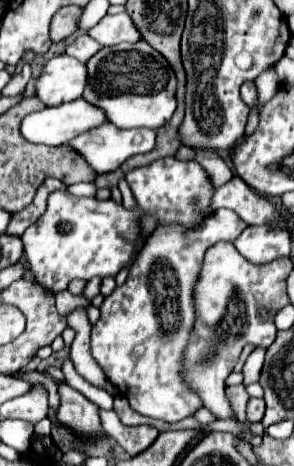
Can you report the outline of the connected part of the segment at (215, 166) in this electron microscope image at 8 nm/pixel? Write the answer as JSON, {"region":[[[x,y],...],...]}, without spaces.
{"region":[[[184,145],[184,147],[178,149],[176,157],[178,157],[178,159],[194,159],[194,161],[198,161],[198,163],[206,169],[206,173],[210,175],[212,183],[218,185],[218,187],[224,185],[226,181],[230,181],[232,175],[234,175],[232,167],[228,167],[228,163],[226,163],[218,153],[214,153],[214,151],[206,151],[206,149],[202,149],[202,151],[192,151],[190,147]]]}

